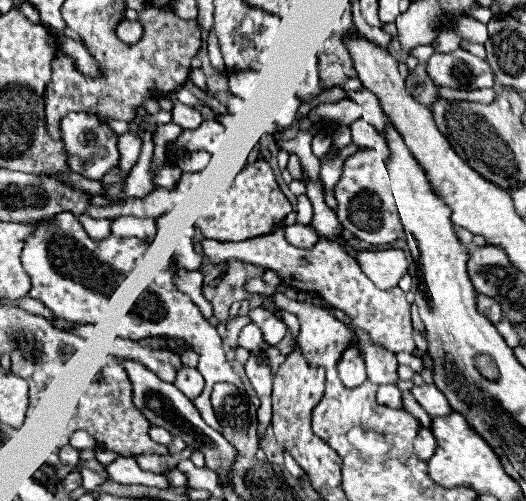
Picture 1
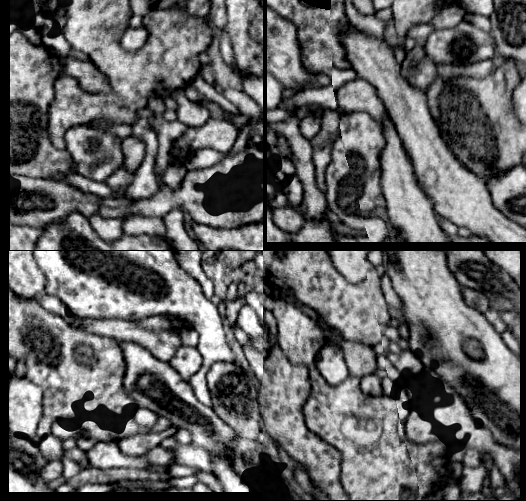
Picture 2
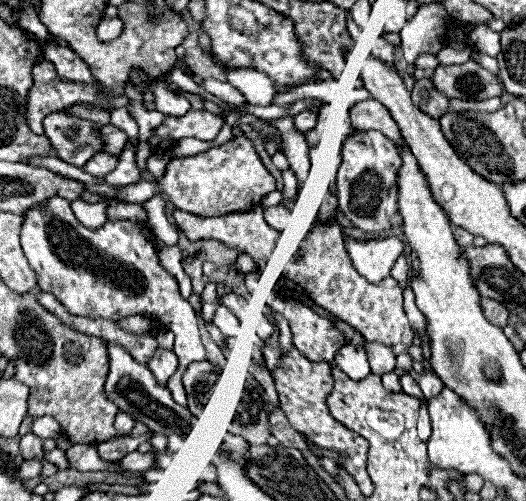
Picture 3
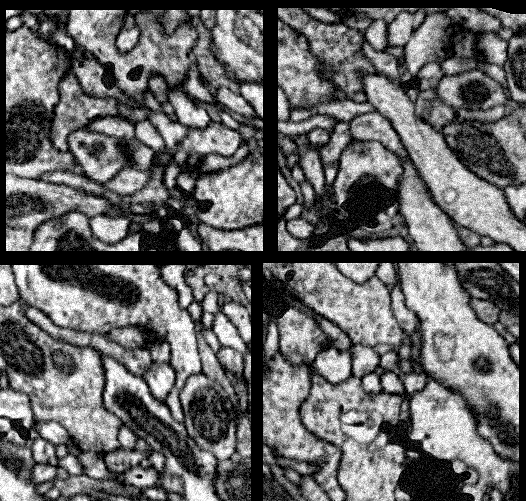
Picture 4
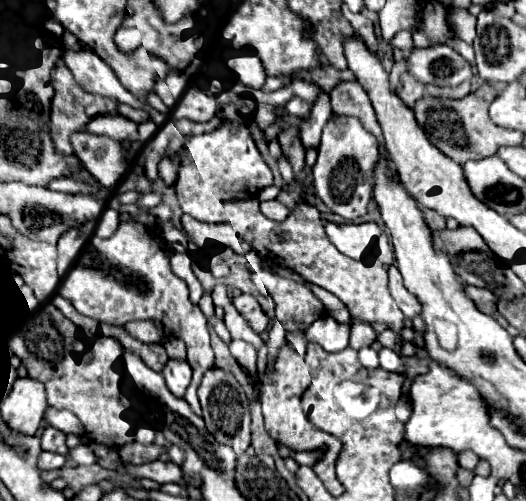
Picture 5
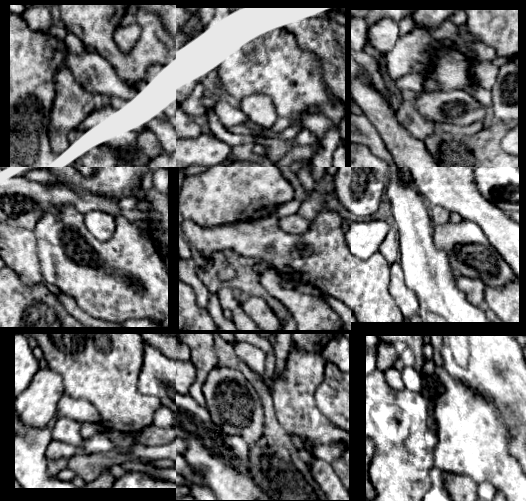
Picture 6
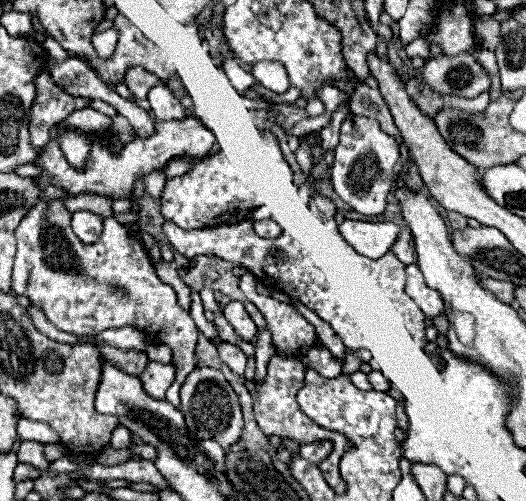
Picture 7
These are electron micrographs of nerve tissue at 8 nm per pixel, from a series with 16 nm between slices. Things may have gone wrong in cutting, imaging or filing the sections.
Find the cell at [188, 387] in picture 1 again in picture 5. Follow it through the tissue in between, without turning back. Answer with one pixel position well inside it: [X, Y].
[177, 375]

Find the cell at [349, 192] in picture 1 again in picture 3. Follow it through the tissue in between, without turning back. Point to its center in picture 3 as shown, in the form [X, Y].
[368, 183]

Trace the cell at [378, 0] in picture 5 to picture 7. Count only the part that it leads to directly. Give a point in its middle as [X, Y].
[395, 5]

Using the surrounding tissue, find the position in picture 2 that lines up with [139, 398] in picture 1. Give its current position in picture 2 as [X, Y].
[130, 380]

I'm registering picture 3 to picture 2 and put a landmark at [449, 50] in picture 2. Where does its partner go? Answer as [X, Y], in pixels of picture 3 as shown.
[457, 85]

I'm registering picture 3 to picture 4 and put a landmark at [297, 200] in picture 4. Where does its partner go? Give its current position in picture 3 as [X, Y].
[277, 185]

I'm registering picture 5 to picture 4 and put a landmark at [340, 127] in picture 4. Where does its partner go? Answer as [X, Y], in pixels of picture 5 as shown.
[321, 98]

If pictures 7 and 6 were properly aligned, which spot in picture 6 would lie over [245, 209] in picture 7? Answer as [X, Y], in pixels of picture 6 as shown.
[269, 205]

